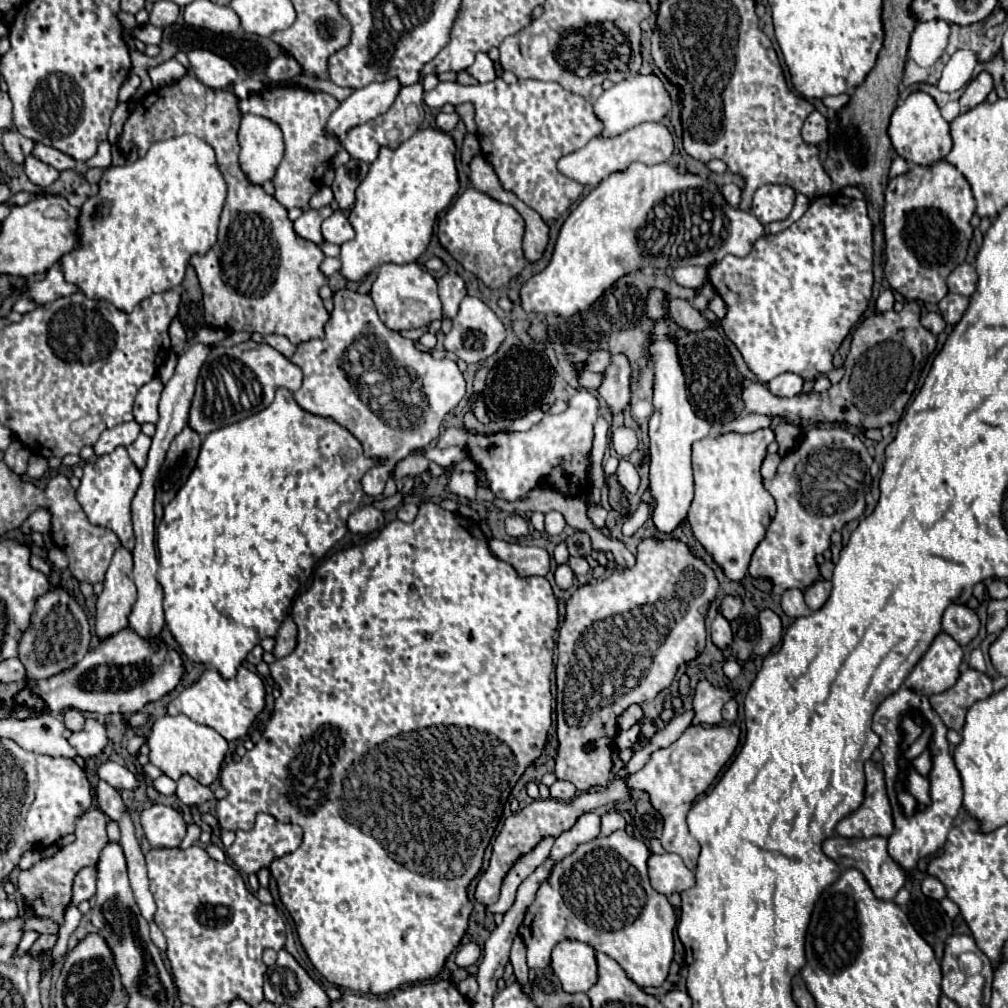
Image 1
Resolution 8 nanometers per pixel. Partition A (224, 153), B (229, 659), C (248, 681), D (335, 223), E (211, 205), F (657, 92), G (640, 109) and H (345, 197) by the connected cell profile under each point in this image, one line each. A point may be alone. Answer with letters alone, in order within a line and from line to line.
A
B
C
D
E
F G
H

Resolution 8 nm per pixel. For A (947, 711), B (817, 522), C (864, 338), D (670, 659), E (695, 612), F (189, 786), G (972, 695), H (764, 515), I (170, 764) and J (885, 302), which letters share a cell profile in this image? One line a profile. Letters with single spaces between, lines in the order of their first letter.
A G
B
C
D E
F
H
I
J

